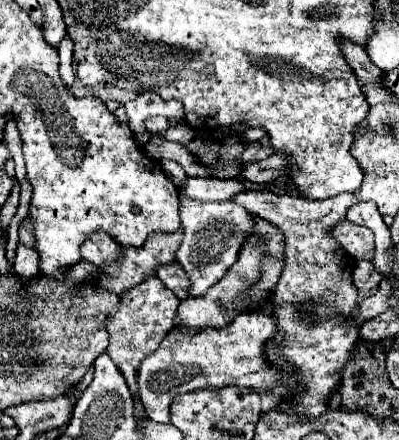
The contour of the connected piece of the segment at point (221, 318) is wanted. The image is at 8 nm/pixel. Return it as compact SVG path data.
M261 218L257 220L257 232L245 242L237 264L221 278L219 284L215 284L203 298L187 298L181 300L177 314L175 314L175 328L179 330L205 330L205 328L223 328L227 326L237 314L241 314L243 310L259 310L263 314L271 314L271 304L267 302L259 302L259 306L249 306L247 302L241 300L241 294L245 288L253 286L259 280L261 274L261 258L267 254L275 254L277 258L283 258L283 234L279 234L279 230L275 230L269 222L263 222Z

